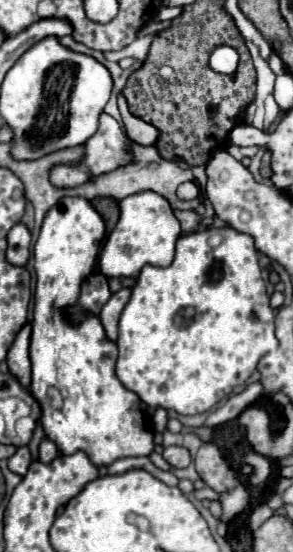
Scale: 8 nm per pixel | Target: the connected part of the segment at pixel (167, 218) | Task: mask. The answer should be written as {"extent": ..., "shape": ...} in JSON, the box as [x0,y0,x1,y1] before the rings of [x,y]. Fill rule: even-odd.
{"extent":[100,191,180,277],"shape":[[[154,191],[134,193],[120,201],[118,229],[110,233],[100,253],[100,271],[106,277],[138,277],[144,265],[166,267],[174,259],[174,243],[180,237],[180,223],[170,203]]]}

